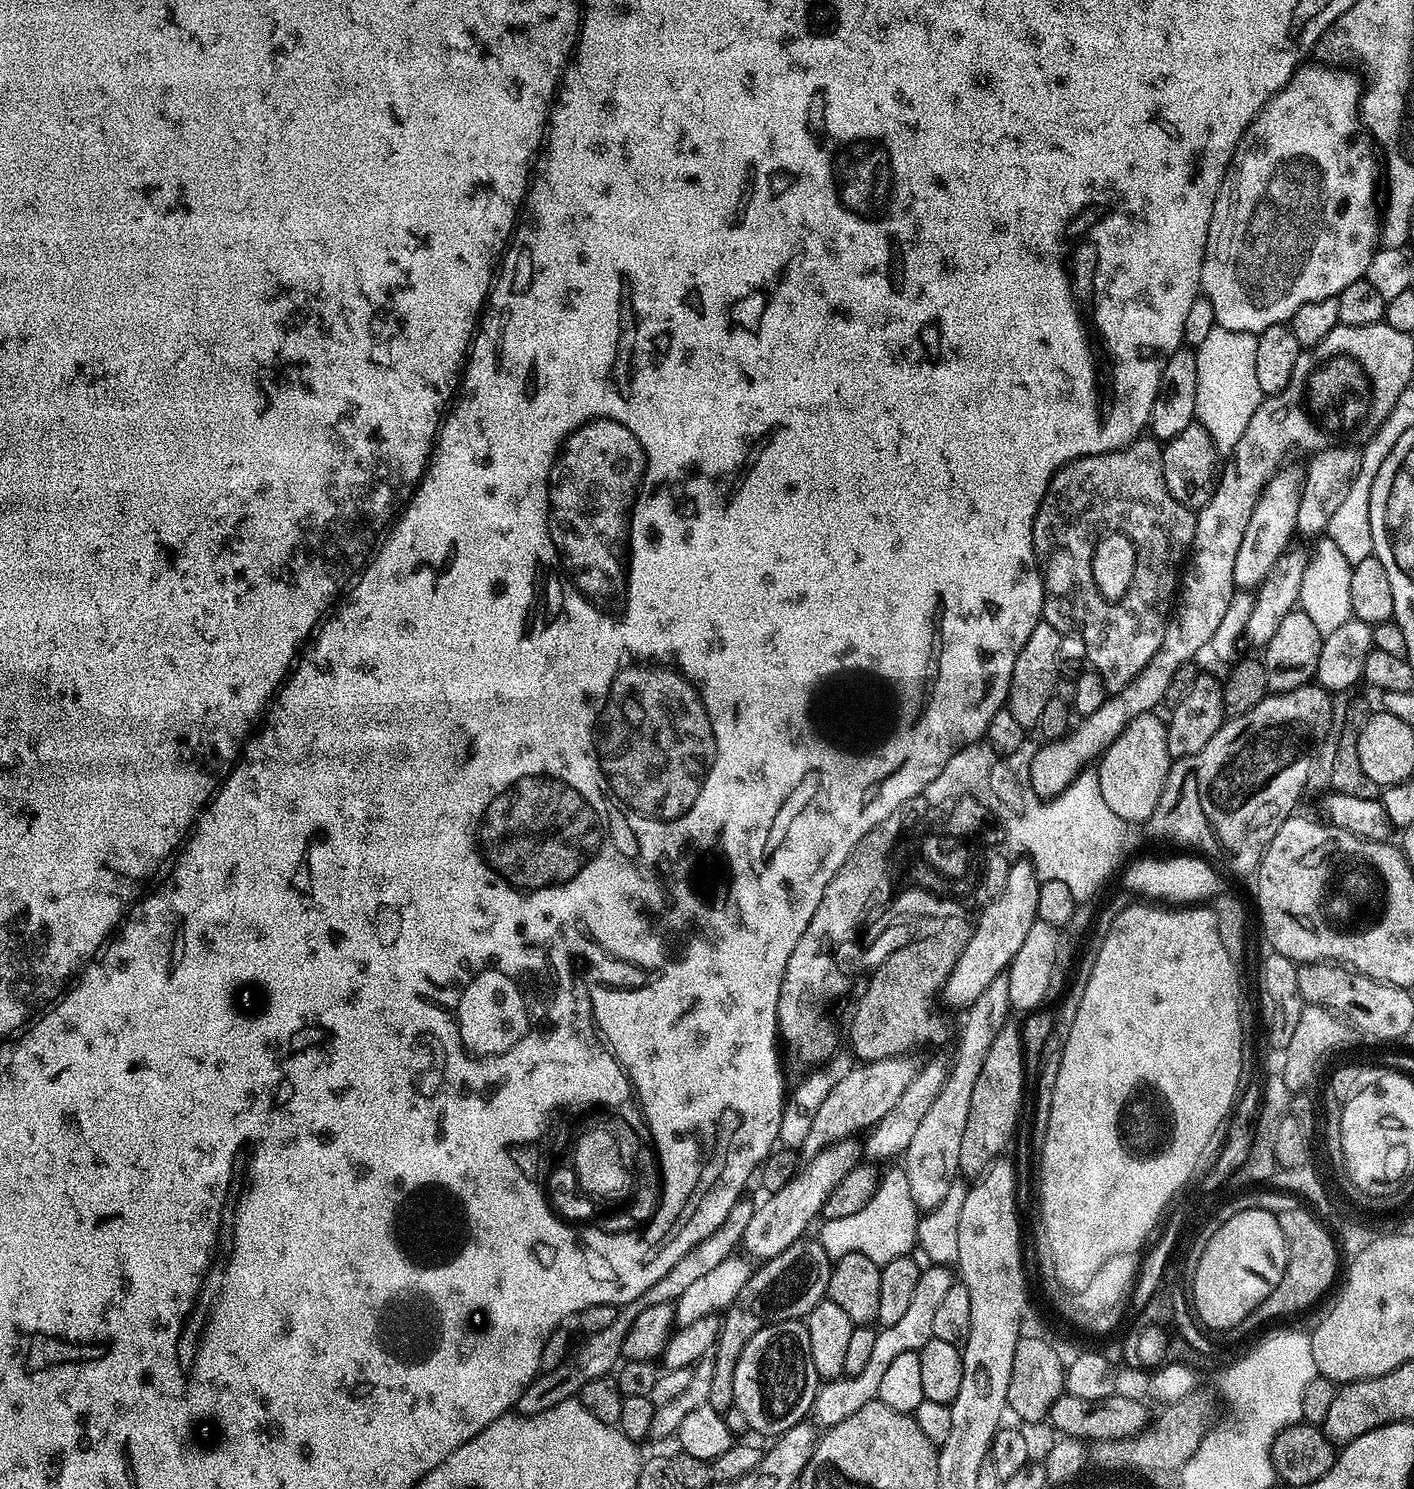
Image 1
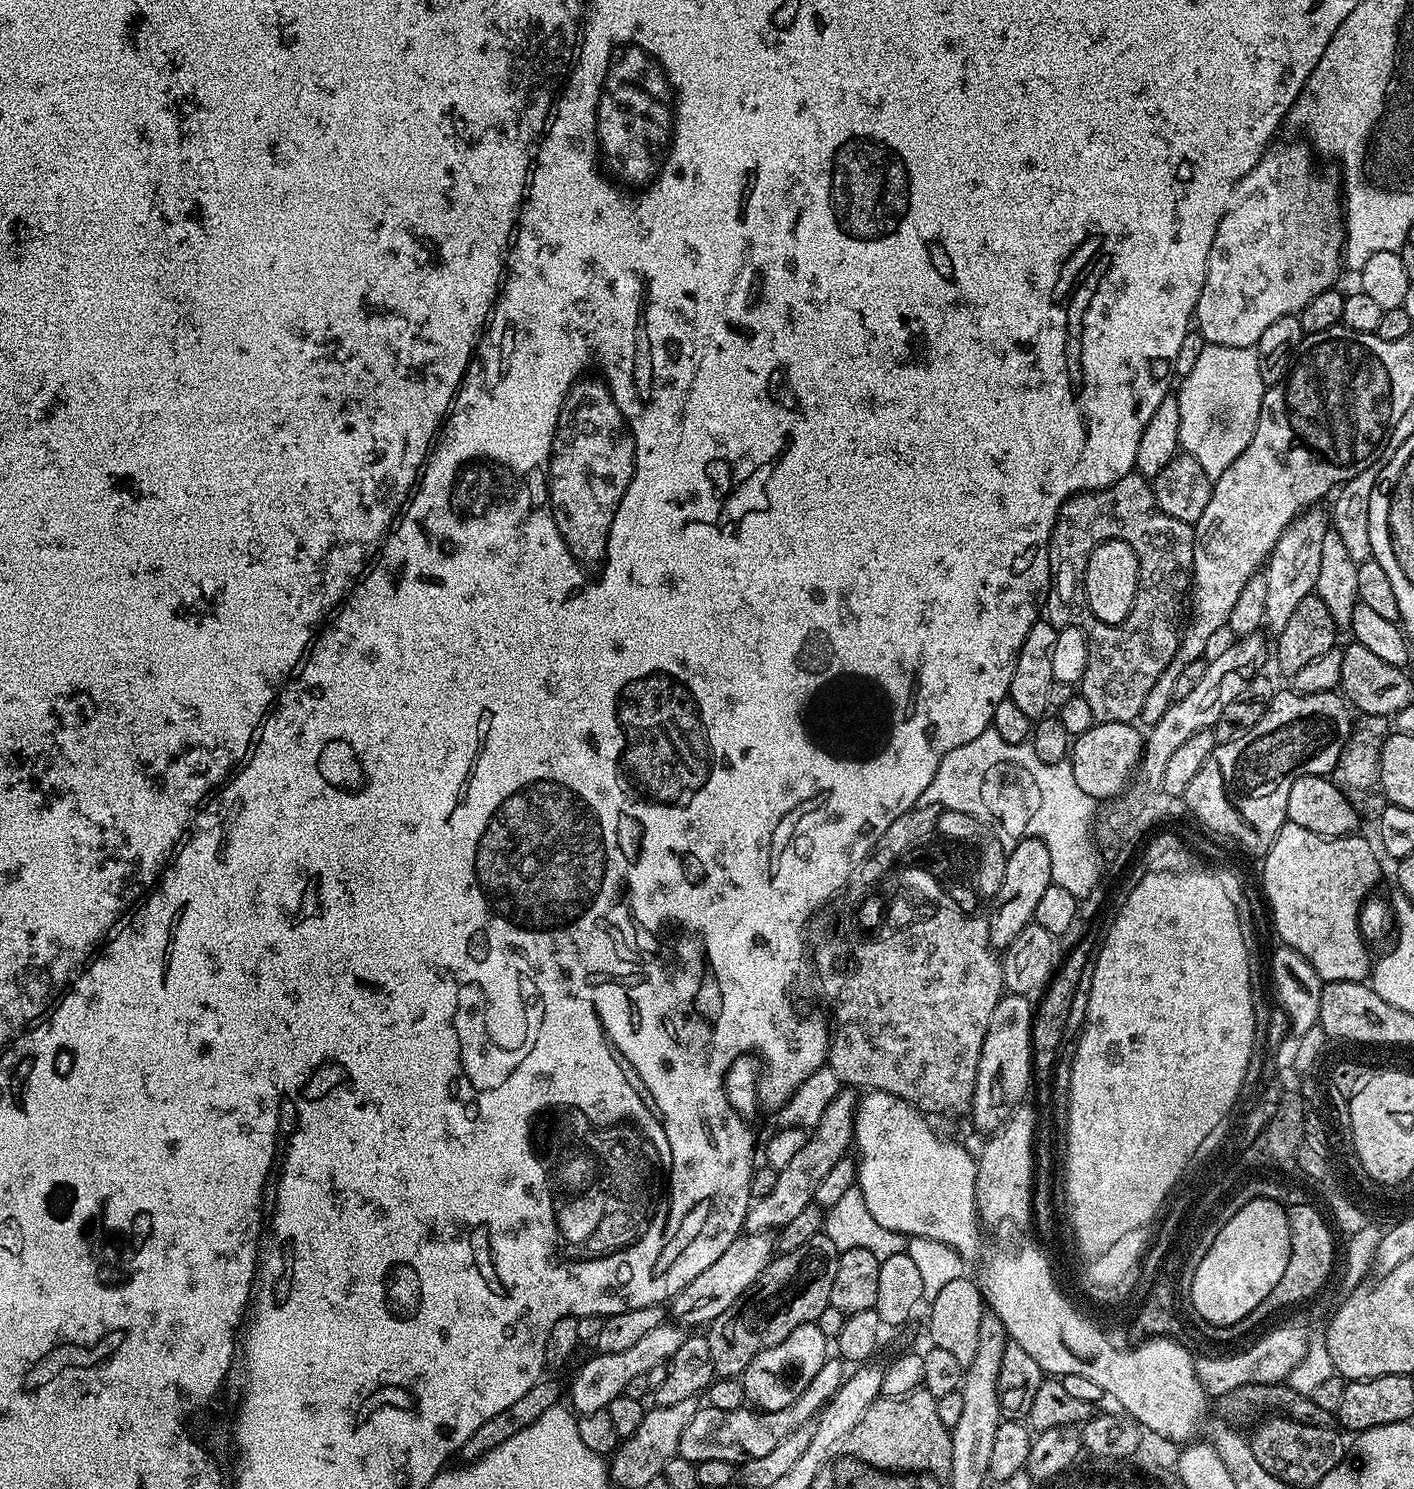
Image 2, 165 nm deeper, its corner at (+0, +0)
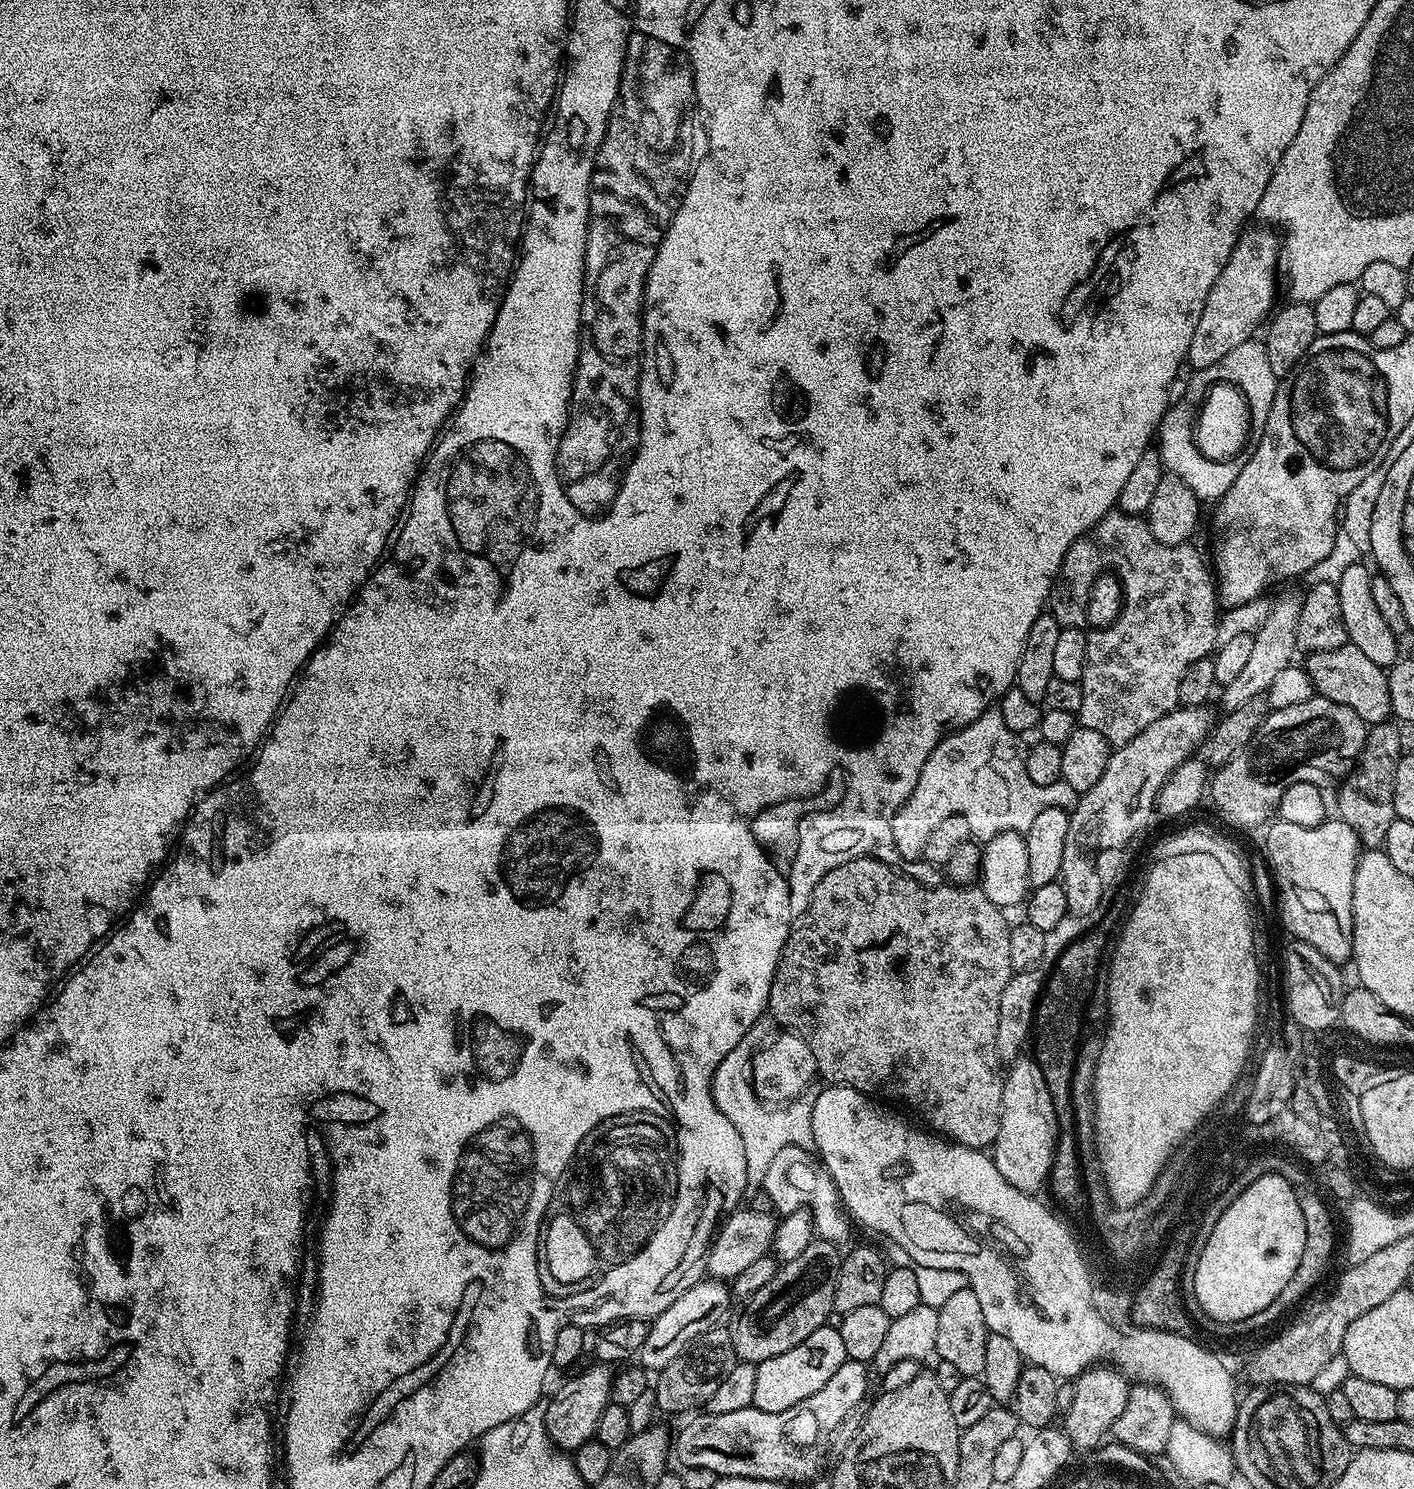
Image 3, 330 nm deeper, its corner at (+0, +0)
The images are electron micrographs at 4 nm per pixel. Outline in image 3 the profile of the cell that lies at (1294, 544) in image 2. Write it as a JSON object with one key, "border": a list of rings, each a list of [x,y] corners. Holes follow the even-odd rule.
{"border":[[[1284,596],[1268,612],[1268,617],[1260,624],[1260,629],[1254,632],[1252,636],[1252,645],[1250,646],[1250,659],[1246,666],[1238,673],[1238,678],[1234,682],[1223,685],[1219,693],[1221,709],[1224,712],[1233,712],[1238,710],[1238,706],[1246,706],[1250,698],[1258,698],[1265,695],[1274,682],[1277,674],[1282,674],[1293,663],[1292,655],[1297,655],[1296,631],[1298,630],[1298,614],[1300,613],[1301,597]]]}

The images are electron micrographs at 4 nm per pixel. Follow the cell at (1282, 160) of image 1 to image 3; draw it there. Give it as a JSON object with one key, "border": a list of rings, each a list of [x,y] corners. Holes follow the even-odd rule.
{"border":[[[1249,227],[1247,230],[1240,233],[1240,240],[1235,244],[1231,245],[1228,261],[1226,266],[1222,266],[1222,274],[1218,274],[1218,282],[1214,282],[1214,286],[1210,290],[1210,294],[1206,298],[1206,306],[1202,310],[1202,318],[1198,318],[1198,326],[1194,330],[1194,338],[1190,338],[1190,350],[1188,351],[1187,364],[1190,365],[1193,370],[1199,370],[1201,368],[1209,368],[1214,366],[1222,358],[1226,358],[1226,354],[1230,354],[1230,350],[1234,350],[1234,346],[1242,346],[1242,342],[1253,339],[1257,335],[1256,327],[1263,325],[1265,321],[1269,319],[1270,313],[1273,311],[1272,303],[1276,300],[1276,272],[1278,276],[1278,265],[1280,262],[1280,245],[1278,243],[1277,237],[1272,237],[1270,233],[1263,232],[1268,231],[1263,227],[1252,228]]]}

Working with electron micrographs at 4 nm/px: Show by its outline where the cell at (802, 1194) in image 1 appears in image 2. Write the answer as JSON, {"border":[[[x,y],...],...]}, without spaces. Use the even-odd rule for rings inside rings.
{"border":[[[741,1235],[726,1250],[726,1254],[722,1254],[722,1258],[714,1262],[714,1266],[702,1270],[702,1274],[698,1274],[694,1282],[690,1282],[681,1292],[676,1293],[671,1301],[672,1308],[670,1304],[671,1315],[673,1312],[676,1316],[684,1316],[685,1325],[711,1325],[712,1321],[718,1318],[718,1314],[722,1314],[722,1310],[730,1310],[730,1306],[734,1306],[736,1299],[760,1277],[762,1270],[773,1256],[774,1240],[771,1235]]]}

